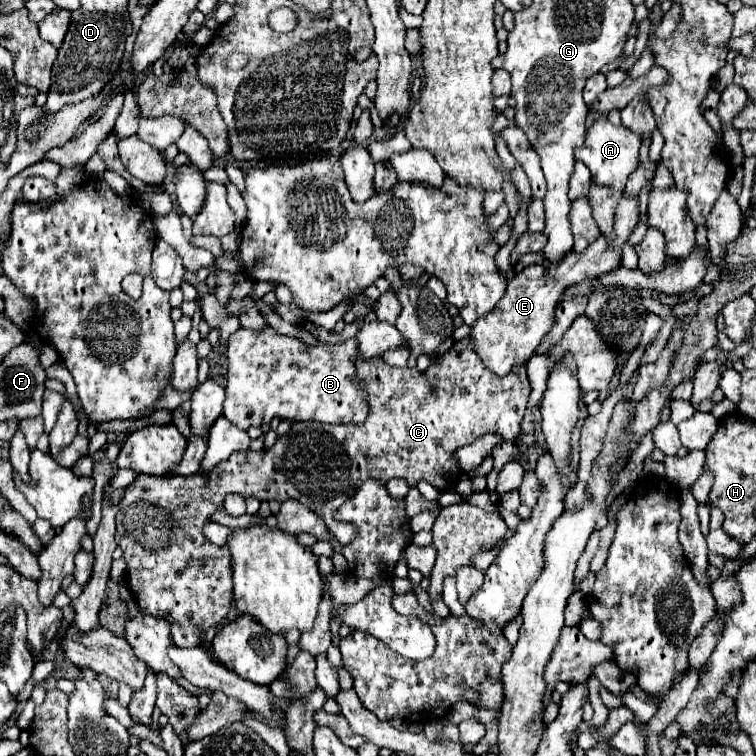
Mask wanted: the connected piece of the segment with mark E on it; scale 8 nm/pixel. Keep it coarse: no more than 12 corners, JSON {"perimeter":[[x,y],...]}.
{"perimeter":[[622,195],[612,241],[530,265],[468,337],[496,375],[524,365],[566,287],[622,265],[638,197]]}

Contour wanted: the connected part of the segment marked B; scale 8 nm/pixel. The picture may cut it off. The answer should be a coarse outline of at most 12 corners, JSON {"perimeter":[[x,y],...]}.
{"perimeter":[[238,329],[224,417],[360,425],[356,339]]}

